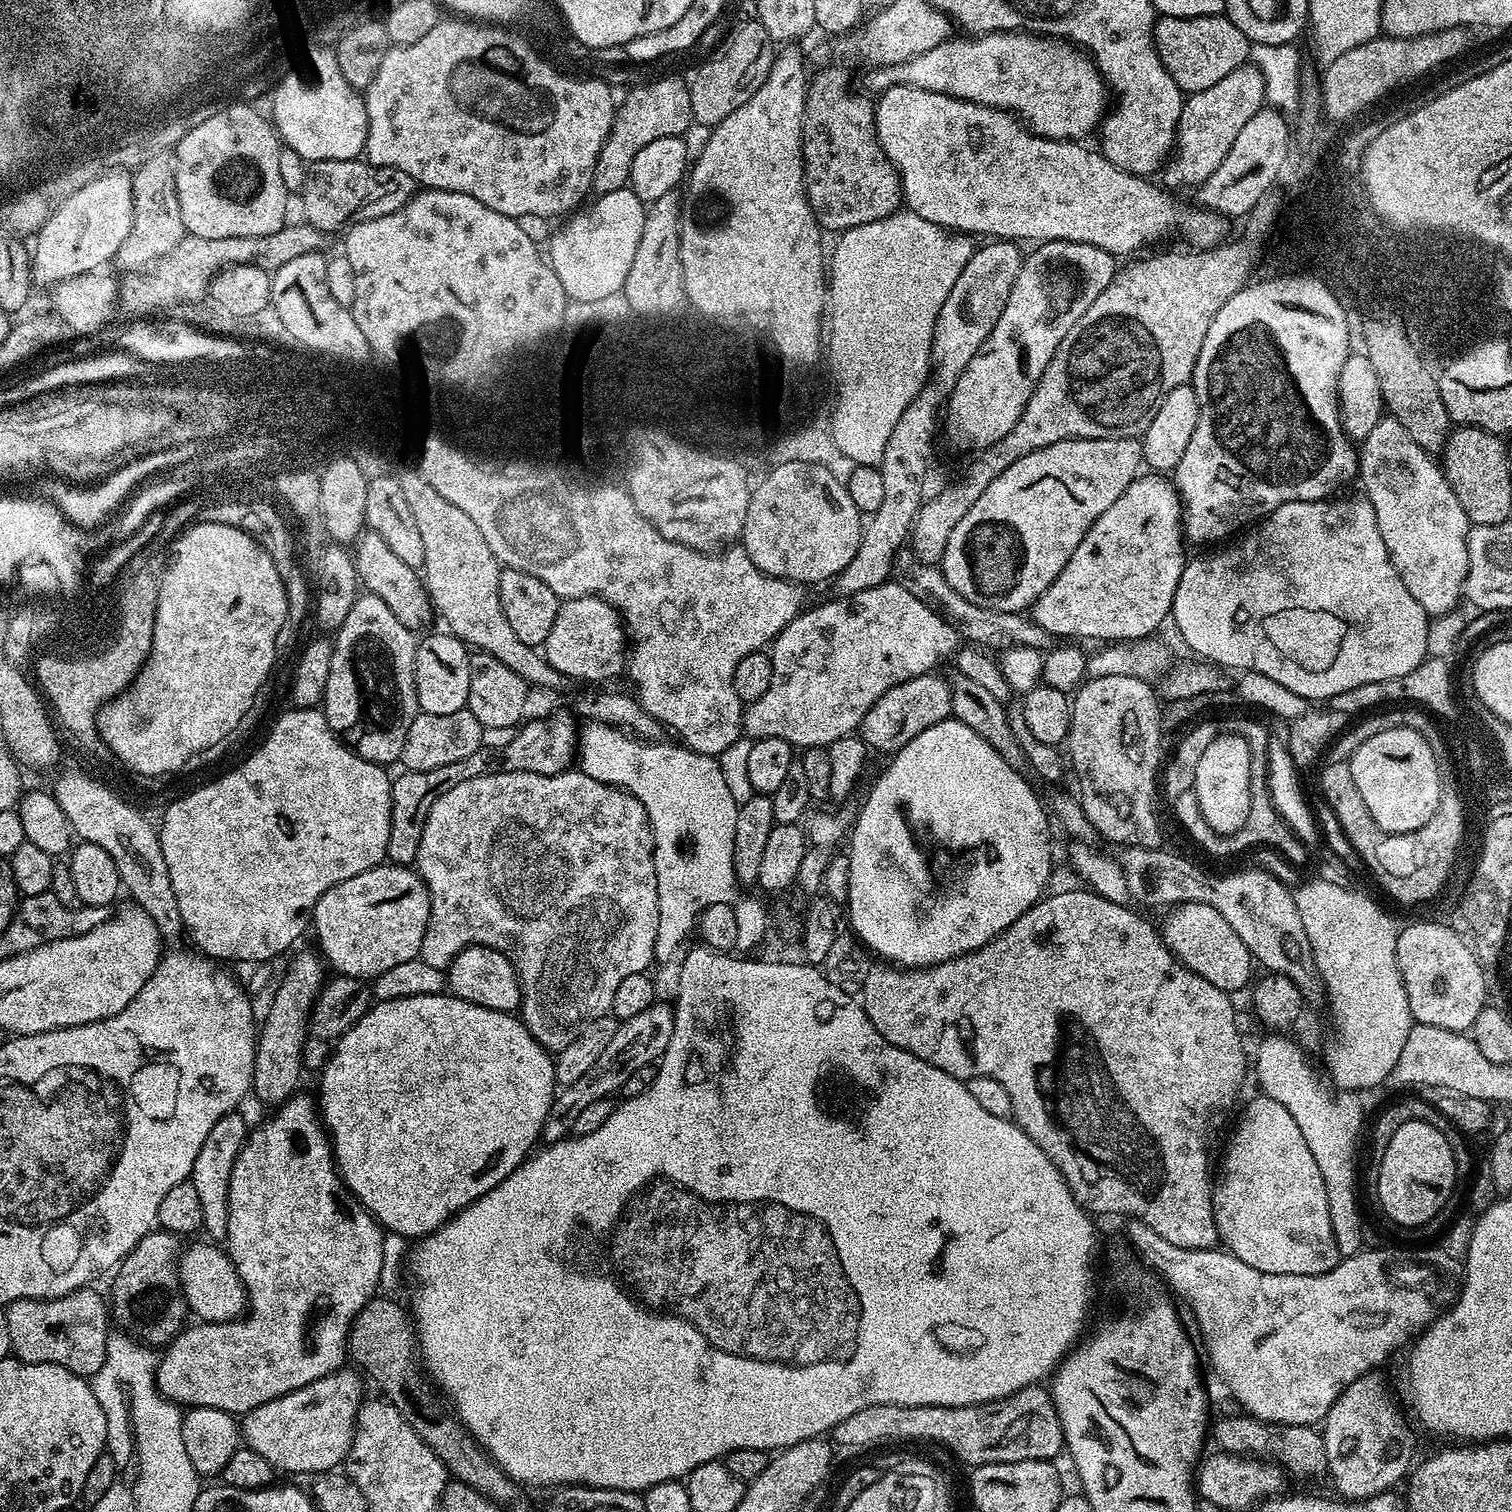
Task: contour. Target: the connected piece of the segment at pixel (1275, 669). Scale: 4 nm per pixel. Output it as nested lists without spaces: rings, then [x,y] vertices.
[[[1359,495],[1352,496],[1349,500],[1329,498],[1310,502],[1286,502],[1244,534],[1249,536],[1241,535],[1217,547],[1220,549],[1210,553],[1209,556],[1200,556],[1197,560],[1189,559],[1185,563],[1182,578],[1178,582],[1178,590],[1174,594],[1170,620],[1171,623],[1176,623],[1181,638],[1188,643],[1192,654],[1201,661],[1211,662],[1225,670],[1240,668],[1239,670],[1244,672],[1266,674],[1266,678],[1274,678],[1274,682],[1286,686],[1286,690],[1294,690],[1294,694],[1304,697],[1309,702],[1315,700],[1326,702],[1331,696],[1342,694],[1342,690],[1354,690],[1363,684],[1396,682],[1419,666],[1428,656],[1426,630],[1430,617],[1422,610],[1422,606],[1418,606],[1418,602],[1414,602],[1414,594],[1406,590],[1398,570],[1394,570],[1390,554],[1386,550],[1386,542],[1382,542],[1382,534],[1378,534],[1374,506],[1370,506],[1367,495]]]

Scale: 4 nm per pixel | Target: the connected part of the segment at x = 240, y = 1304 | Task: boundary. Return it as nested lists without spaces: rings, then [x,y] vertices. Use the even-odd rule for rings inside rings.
[[[212,1242],[192,1244],[183,1249],[178,1257],[178,1275],[180,1278],[180,1292],[188,1303],[188,1311],[197,1321],[205,1324],[226,1324],[229,1320],[239,1320],[245,1315],[248,1307],[248,1296],[244,1293],[242,1282],[238,1278],[236,1268],[232,1264],[227,1251]]]

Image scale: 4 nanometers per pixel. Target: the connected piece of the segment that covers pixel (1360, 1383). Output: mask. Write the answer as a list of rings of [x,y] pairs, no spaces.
[[[1366,1373],[1346,1389],[1338,1397],[1322,1421],[1321,1436],[1326,1446],[1326,1458],[1330,1480],[1333,1480],[1337,1492],[1350,1502],[1366,1500],[1391,1491],[1396,1484],[1409,1475],[1414,1454],[1414,1444],[1410,1441],[1410,1430],[1404,1425],[1404,1416],[1398,1405],[1380,1384],[1377,1373]]]

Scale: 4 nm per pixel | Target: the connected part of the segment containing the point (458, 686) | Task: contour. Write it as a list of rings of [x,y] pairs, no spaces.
[[[433,631],[433,636],[425,635],[416,646],[416,706],[417,709],[426,714],[454,714],[454,710],[462,710],[468,706],[468,695],[470,694],[470,652],[464,641],[447,631]]]

